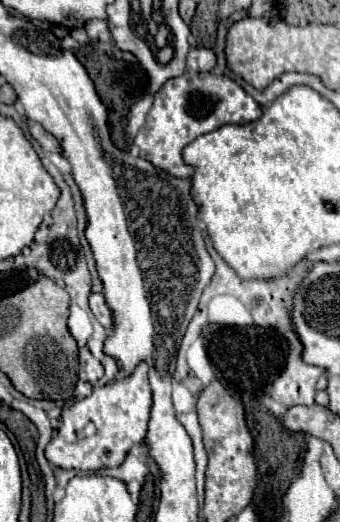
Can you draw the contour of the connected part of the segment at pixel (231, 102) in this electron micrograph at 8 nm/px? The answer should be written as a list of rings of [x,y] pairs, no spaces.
[[[185,72],[183,76],[171,78],[157,94],[145,124],[135,136],[139,156],[149,160],[155,168],[165,170],[175,178],[189,178],[191,166],[183,162],[183,148],[191,140],[209,134],[225,124],[247,124],[261,116],[261,106],[253,100],[235,80],[225,74],[213,72]]]

